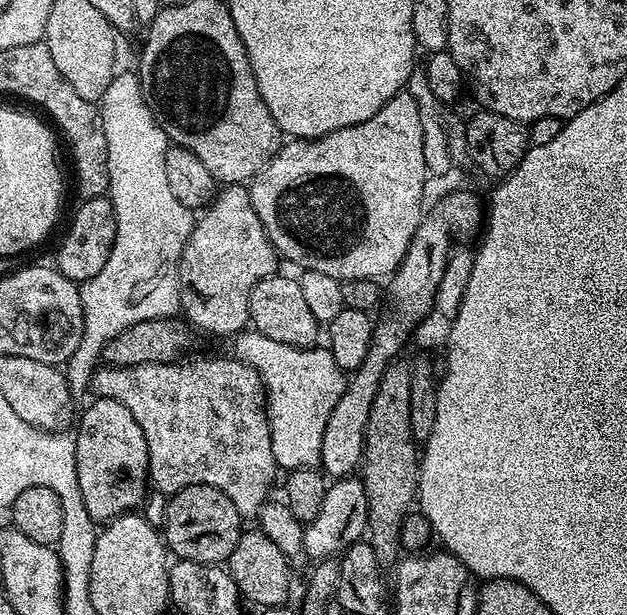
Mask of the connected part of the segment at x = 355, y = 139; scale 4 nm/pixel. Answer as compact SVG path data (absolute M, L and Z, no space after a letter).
M400 91L397 95L393 95L393 99L389 99L389 103L385 103L385 107L377 111L377 115L365 119L365 123L357 123L332 133L326 133L324 137L288 140L279 152L255 174L249 185L251 206L253 211L257 211L257 219L261 219L272 247L282 260L284 257L285 260L292 261L293 264L299 265L300 270L325 271L325 275L333 275L333 279L342 282L370 277L386 278L394 273L397 266L403 261L405 251L417 231L419 222L425 216L425 205L422 205L423 188L426 187L427 180L429 180L425 163L425 147L421 141L421 111L419 110L421 101L420 98L417 99L413 94L407 92Z

